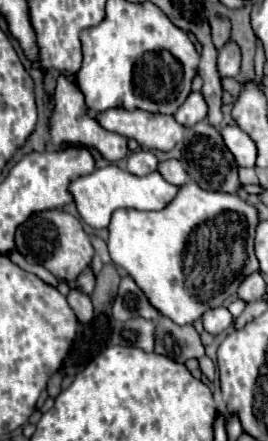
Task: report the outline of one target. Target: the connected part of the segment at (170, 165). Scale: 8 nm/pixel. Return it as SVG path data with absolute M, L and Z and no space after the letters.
M168 159L168 161L158 163L158 173L162 173L162 177L170 181L172 185L184 185L188 181L186 169L178 159Z

